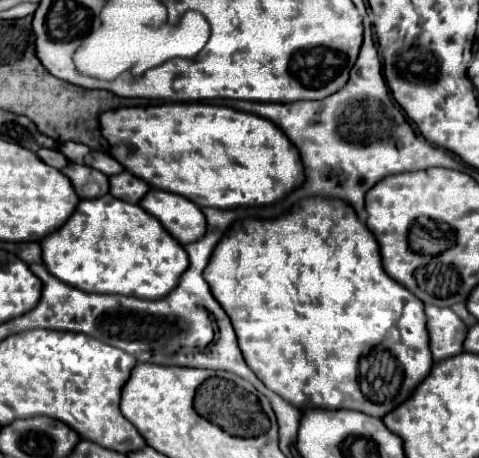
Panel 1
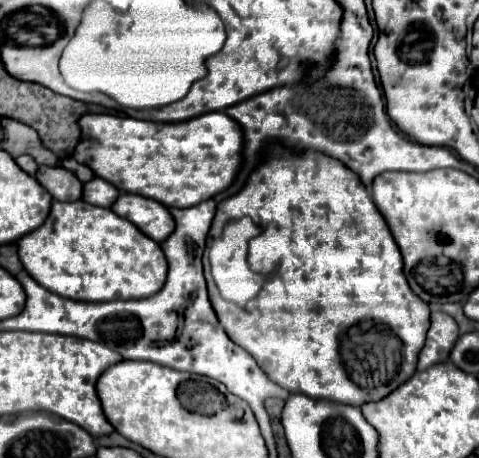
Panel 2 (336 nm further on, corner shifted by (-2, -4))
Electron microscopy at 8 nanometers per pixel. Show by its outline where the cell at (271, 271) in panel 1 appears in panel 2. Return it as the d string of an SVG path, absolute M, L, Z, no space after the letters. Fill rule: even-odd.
M269 142L267 150L263 152L263 156L265 158L251 172L251 176L249 176L247 184L243 186L243 190L237 192L235 196L227 198L227 200L223 200L217 206L217 214L213 218L213 224L211 224L211 230L209 230L206 248L202 257L211 304L213 304L215 312L217 312L217 316L219 316L227 336L235 344L245 348L257 360L257 364L265 370L265 374L273 382L283 386L285 390L299 392L299 394L309 396L309 398L325 398L325 400L343 402L343 404L351 404L351 406L361 406L365 402L381 400L381 398L391 394L397 386L401 386L405 380L409 380L415 374L417 356L419 356L419 350L423 348L425 334L429 330L429 306L409 288L407 278L403 274L401 252L399 252L399 248L397 248L397 244L395 244L395 240L393 240L393 236L389 232L389 226L387 226L385 218L381 216L381 212L377 210L377 206L371 200L371 196L367 194L361 178L353 170L349 170L343 162L339 162L339 160L335 160L335 158L331 158L331 156L327 156L323 152L317 152L317 150L293 150L293 148L287 148L287 146L279 144L279 142ZM243 214L251 216L253 220L243 216ZM233 218L237 218L237 220L233 220ZM261 228L263 228L263 232L261 232ZM221 230L223 230L223 234L221 234ZM215 236L219 236L219 238L215 238ZM260 267L268 267L268 276L273 271L275 271L275 274L271 274L267 278L265 272ZM264 284L265 286L263 286ZM285 298L287 298L287 302L285 302ZM249 300L251 301L249 302ZM247 302L249 303L247 304ZM283 302L285 302L285 308L279 310L279 306L283 306ZM267 310L273 310L273 312L267 312ZM389 330L391 330L391 336L393 336L391 340L389 340ZM369 342L371 342L371 366L369 366Z

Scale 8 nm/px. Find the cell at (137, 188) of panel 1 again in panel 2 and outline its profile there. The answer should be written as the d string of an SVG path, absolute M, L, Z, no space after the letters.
M93 178L93 180L89 180L89 182L83 184L83 200L91 202L95 206L109 208L115 202L117 196L119 196L117 188L111 186L109 182L101 180L101 178Z

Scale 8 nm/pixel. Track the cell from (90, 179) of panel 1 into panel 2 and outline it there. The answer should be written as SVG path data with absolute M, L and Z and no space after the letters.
M39 166L35 178L55 200L73 202L73 200L79 200L83 194L83 184L77 180L77 176L61 166L55 166L55 168Z

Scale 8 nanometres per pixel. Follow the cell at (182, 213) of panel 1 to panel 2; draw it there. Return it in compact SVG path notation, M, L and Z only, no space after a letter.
M121 194L113 202L111 210L121 218L127 218L155 242L163 242L175 228L173 216L163 204L137 194Z

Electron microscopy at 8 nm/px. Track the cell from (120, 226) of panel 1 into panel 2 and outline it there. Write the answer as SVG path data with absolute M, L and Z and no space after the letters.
M53 202L39 230L17 242L27 274L53 294L71 300L147 298L157 294L167 276L167 260L157 242L109 208L79 202Z

